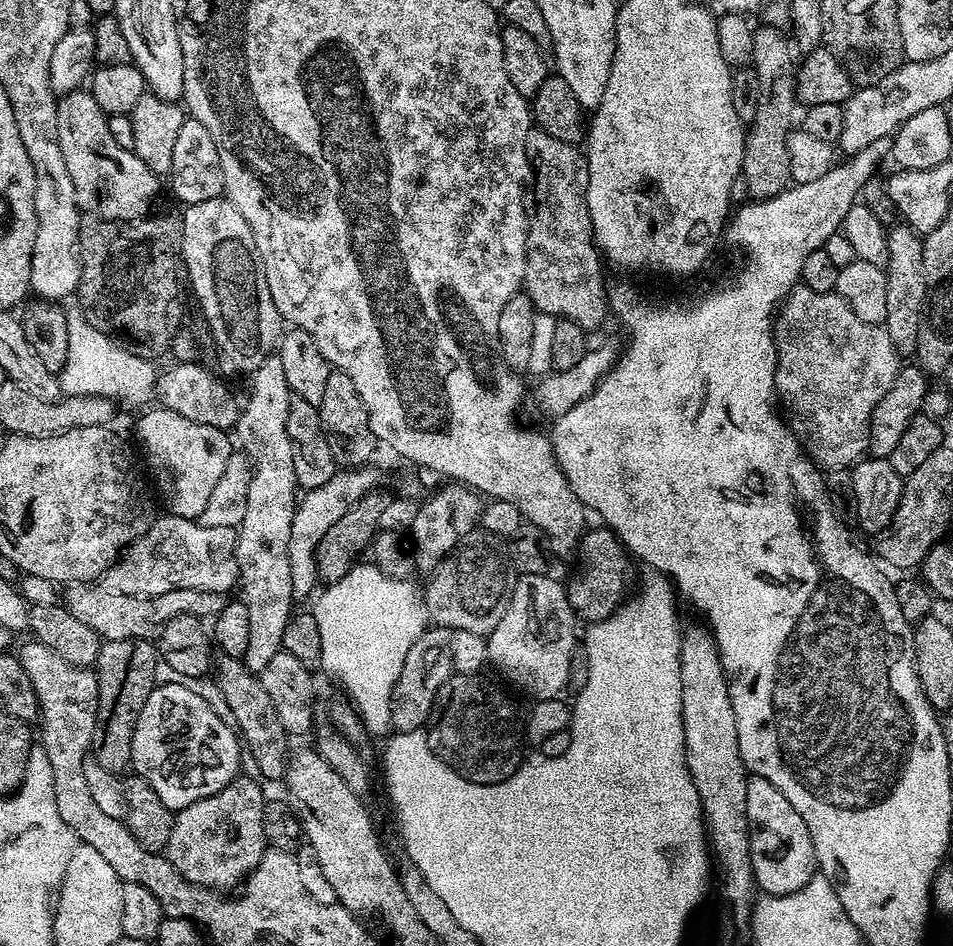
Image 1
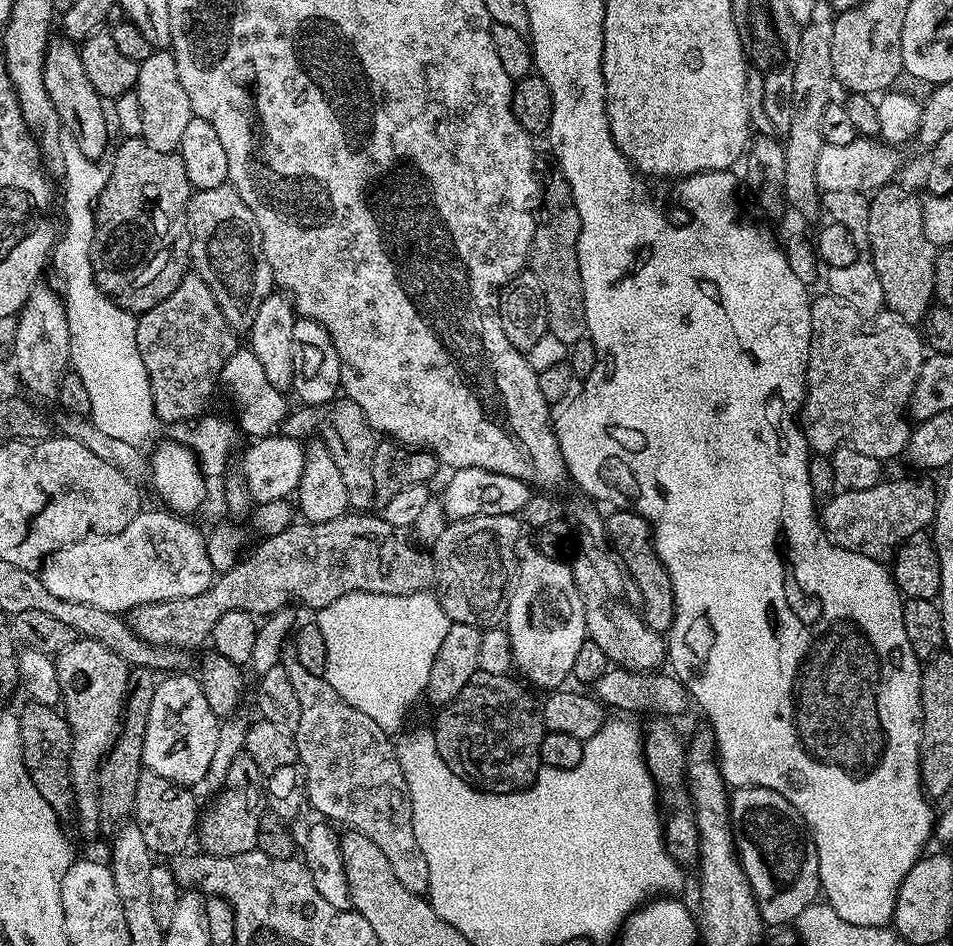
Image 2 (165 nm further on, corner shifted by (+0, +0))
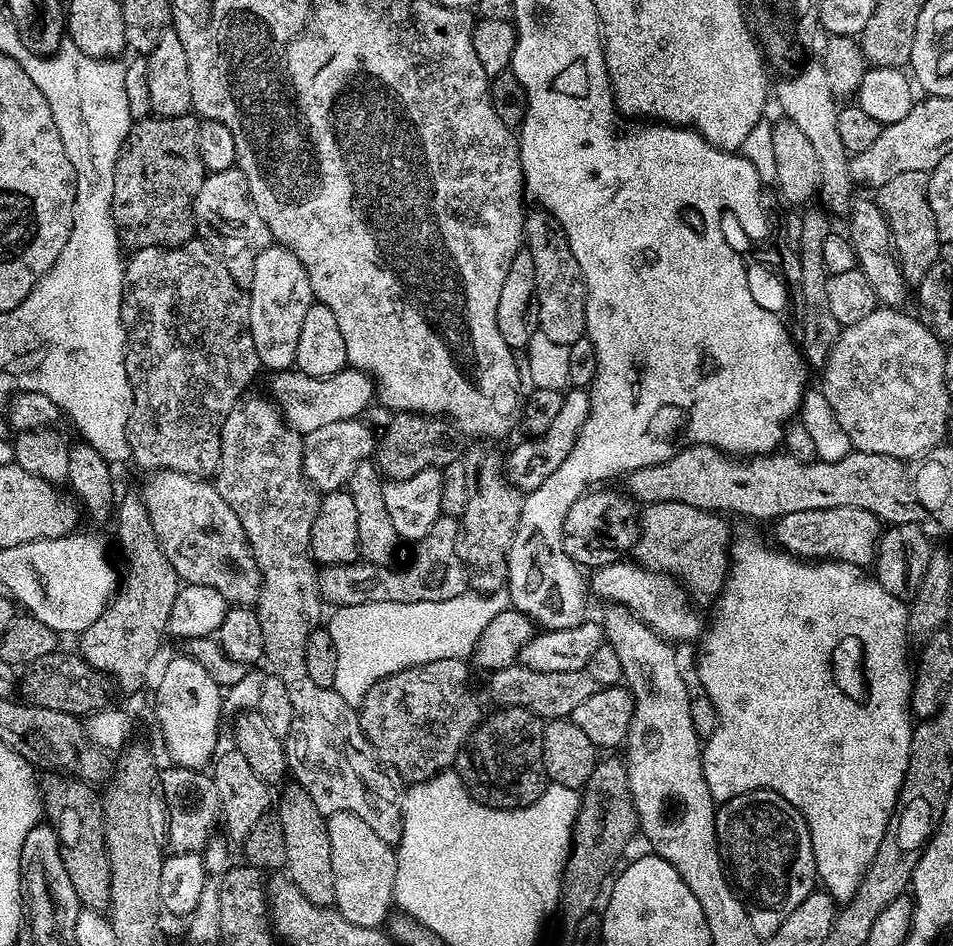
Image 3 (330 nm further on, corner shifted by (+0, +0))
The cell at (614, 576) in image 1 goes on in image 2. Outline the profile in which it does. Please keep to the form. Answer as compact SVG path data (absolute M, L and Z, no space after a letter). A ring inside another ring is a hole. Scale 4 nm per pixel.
M612 510L607 513L604 525L608 531L608 539L612 547L620 555L624 567L628 569L636 585L640 588L642 615L650 630L661 634L667 633L674 622L674 590L670 586L670 578L666 568L656 556L656 548L652 545L652 529L648 527L639 514L627 510Z

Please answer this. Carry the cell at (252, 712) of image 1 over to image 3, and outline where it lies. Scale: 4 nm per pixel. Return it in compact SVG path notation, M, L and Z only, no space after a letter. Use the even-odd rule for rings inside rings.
M289 783L284 790L280 796L278 811L282 822L282 835L286 838L284 868L287 879L319 908L335 905L334 870L330 866L330 834L327 819L320 813L318 806L314 806L310 794L306 794L306 790L299 784Z

